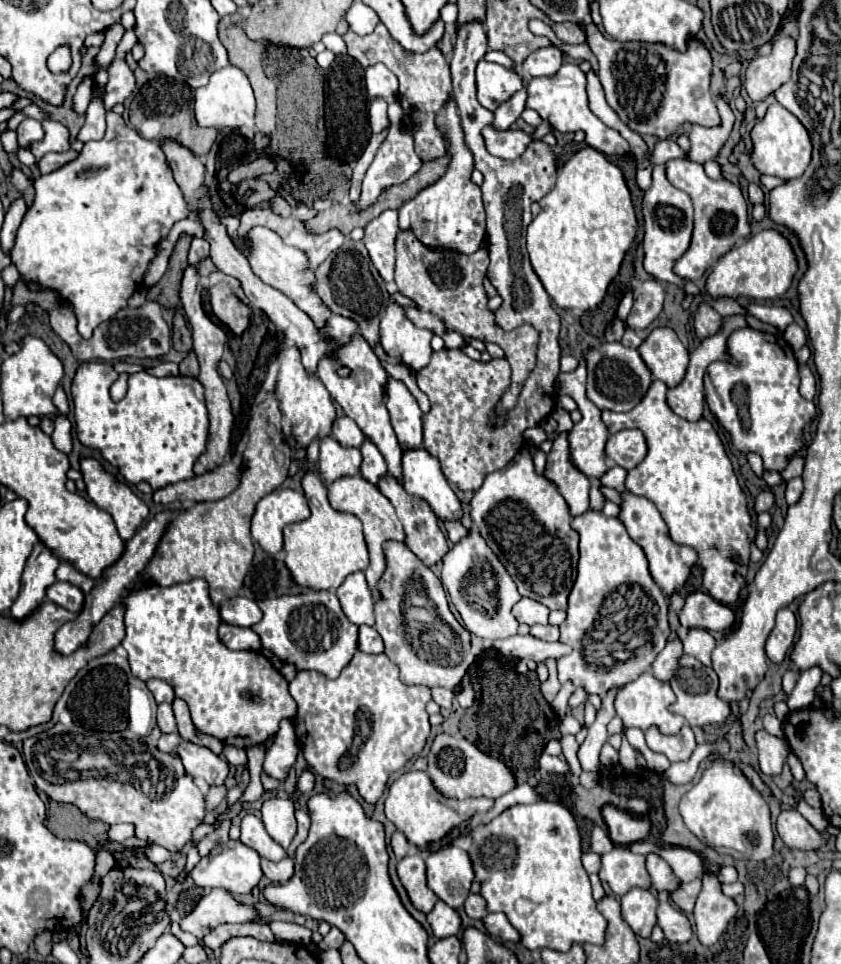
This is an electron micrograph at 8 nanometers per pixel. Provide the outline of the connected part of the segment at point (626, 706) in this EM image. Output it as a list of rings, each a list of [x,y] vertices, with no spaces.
[[[646,672],[638,680],[628,682],[624,688],[620,688],[620,692],[616,694],[616,714],[622,718],[624,728],[640,728],[642,732],[646,732],[656,726],[662,734],[678,734],[682,728],[682,718],[668,710],[674,700],[676,698],[670,684],[662,684],[652,676],[652,672]]]

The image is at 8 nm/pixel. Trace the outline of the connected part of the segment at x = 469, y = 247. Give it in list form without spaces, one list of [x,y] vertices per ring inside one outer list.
[[[450,100],[444,106],[444,112],[438,116],[438,126],[448,142],[448,152],[452,154],[452,160],[448,164],[446,174],[426,186],[416,198],[408,200],[398,212],[400,212],[400,230],[412,230],[424,246],[430,250],[452,250],[458,254],[474,254],[482,242],[484,242],[484,232],[486,232],[486,222],[484,222],[484,206],[482,206],[482,196],[480,188],[470,180],[470,174],[474,170],[474,160],[470,150],[464,144],[464,132],[460,126],[460,118],[456,114],[456,102]]]

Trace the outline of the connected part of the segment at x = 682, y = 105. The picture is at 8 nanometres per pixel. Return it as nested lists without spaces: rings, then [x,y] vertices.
[[[594,24],[586,28],[586,42],[600,64],[600,82],[606,92],[606,100],[610,108],[638,134],[652,134],[658,140],[666,140],[678,132],[684,124],[698,124],[698,126],[716,126],[720,124],[720,116],[716,104],[710,94],[710,70],[712,58],[710,52],[698,44],[698,40],[690,40],[688,50],[684,54],[670,50],[662,44],[646,44],[646,42],[616,42],[598,32]]]

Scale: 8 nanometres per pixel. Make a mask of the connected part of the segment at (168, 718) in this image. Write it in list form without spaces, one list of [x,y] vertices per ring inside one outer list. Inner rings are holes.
[[[160,704],[158,712],[156,712],[156,722],[162,734],[170,734],[176,732],[176,720],[172,714],[172,706],[170,704]]]

